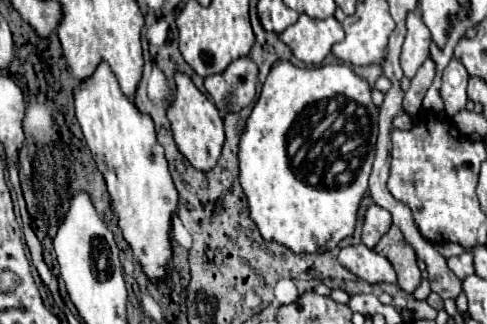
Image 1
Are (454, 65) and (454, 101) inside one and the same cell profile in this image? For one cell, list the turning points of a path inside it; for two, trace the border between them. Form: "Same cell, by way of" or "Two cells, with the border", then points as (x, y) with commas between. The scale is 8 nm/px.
Same cell, by way of (463, 84)

